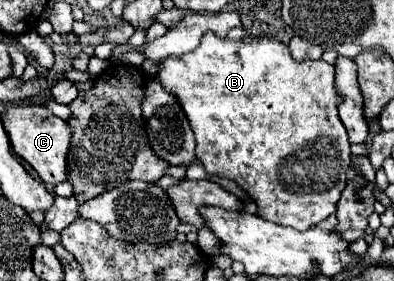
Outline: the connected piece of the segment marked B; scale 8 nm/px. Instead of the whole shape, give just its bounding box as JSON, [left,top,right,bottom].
[158,32,350,230]

